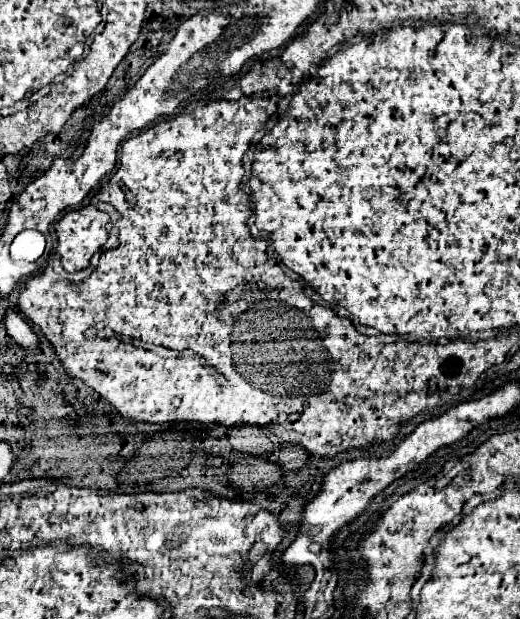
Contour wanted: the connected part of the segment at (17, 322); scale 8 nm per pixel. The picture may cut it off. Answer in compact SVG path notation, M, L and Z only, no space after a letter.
M9 311L9 315L5 315L5 325L7 325L7 333L25 349L25 351L39 351L39 339L33 333L33 329L29 327L29 323L15 315L13 311Z

